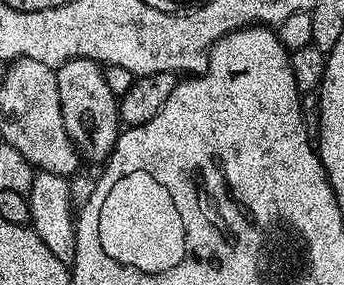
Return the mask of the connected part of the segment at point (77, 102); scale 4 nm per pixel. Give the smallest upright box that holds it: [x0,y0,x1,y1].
[57,57,120,162]

